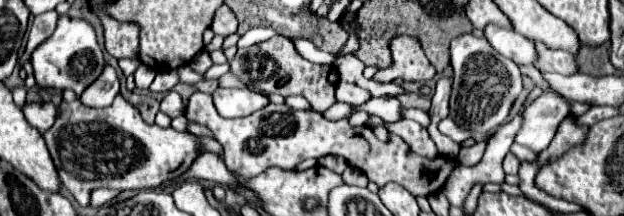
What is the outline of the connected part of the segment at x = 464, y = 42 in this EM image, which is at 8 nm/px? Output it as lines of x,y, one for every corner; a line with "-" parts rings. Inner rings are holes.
462,35
450,45
450,63
454,69
450,93
450,117
474,137
484,137
504,125
518,95
522,93
522,73
516,63
494,53
486,39

